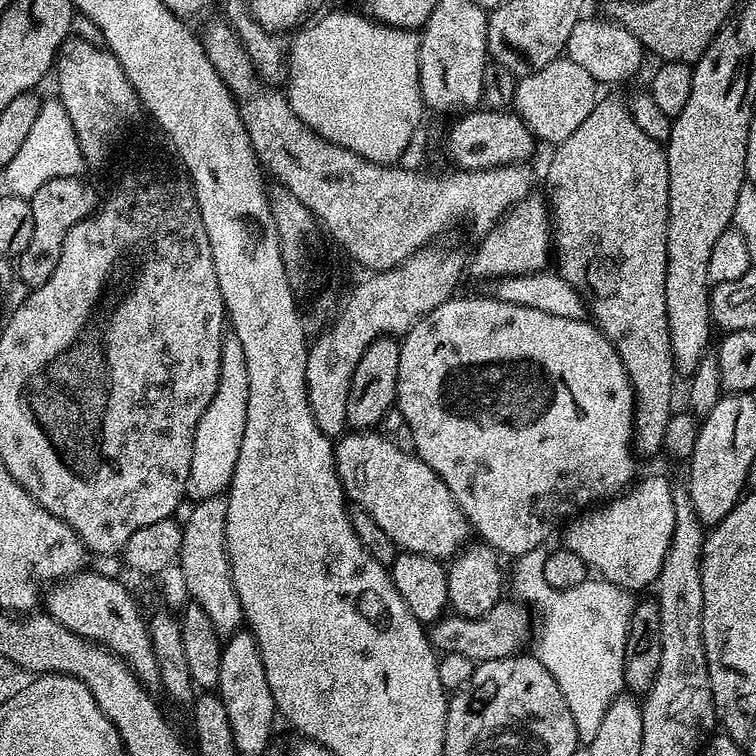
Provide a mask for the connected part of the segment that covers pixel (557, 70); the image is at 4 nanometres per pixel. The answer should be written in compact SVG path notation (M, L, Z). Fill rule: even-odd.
M558 58L537 72L529 72L516 81L516 97L514 99L514 111L516 115L526 122L537 141L544 140L549 146L562 143L578 126L590 110L594 110L598 99L597 80L592 77L590 70L582 70L578 62L567 58Z

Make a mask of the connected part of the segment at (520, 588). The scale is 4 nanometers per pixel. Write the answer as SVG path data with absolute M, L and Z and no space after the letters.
M540 550L515 557L513 564L516 565L512 568L512 576L510 572L510 592L512 588L511 595L527 605L538 617L538 659L542 666L546 666L546 670L550 670L554 682L558 682L558 690L562 690L562 698L566 698L566 706L570 706L570 718L574 718L578 738L581 742L591 742L594 734L598 734L598 726L602 723L602 714L606 707L604 676L611 672L619 673L624 667L624 647L634 600L628 597L631 595L625 589L603 578L586 579L582 586L574 586L570 590L553 590L542 574L544 558L545 553Z

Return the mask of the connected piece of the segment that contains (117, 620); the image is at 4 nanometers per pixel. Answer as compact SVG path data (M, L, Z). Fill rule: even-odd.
M81 570L49 587L42 604L47 615L52 616L66 630L107 648L120 657L145 686L159 685L158 662L148 637L145 613L140 613L136 600L116 580L100 572Z

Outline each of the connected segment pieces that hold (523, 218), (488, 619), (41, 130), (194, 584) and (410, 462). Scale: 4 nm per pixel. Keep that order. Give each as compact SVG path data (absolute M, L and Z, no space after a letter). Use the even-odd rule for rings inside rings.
M529 194L504 213L500 223L479 237L480 245L470 256L470 272L476 276L525 276L528 272L542 272L549 267L554 252L552 221L548 201L543 195Z
M501 598L485 616L471 620L465 616L448 614L435 621L427 629L427 633L428 640L437 653L466 654L466 658L473 662L501 660L523 653L527 649L524 647L527 646L528 639L531 636L533 639L534 636L534 620L523 603L512 598Z
M45 99L40 105L38 122L30 130L26 142L14 154L12 161L3 169L4 176L8 179L7 191L14 196L31 197L38 190L38 186L46 186L54 178L66 178L67 176L80 176L86 161L80 143L76 137L74 126L66 114L66 110L60 107L59 99Z
M223 495L211 496L205 500L195 501L191 506L192 513L188 521L183 521L182 546L178 561L182 570L182 578L186 578L186 590L191 603L202 606L207 617L214 624L221 637L227 638L234 632L241 631L245 623L244 611L238 598L238 590L234 590L232 571L228 561L226 546L226 506L227 499Z
M356 430L351 434L341 435L335 441L334 451L336 473L344 487L345 497L355 507L366 510L366 514L370 514L370 518L374 518L374 522L378 522L378 526L382 526L382 530L390 534L397 549L426 554L444 562L469 543L470 525L467 518L454 502L446 482L442 482L442 478L438 478L438 474L434 474L434 470L430 470L430 466L426 466L426 462L422 462L419 456L398 450L394 442L390 442L376 430Z

